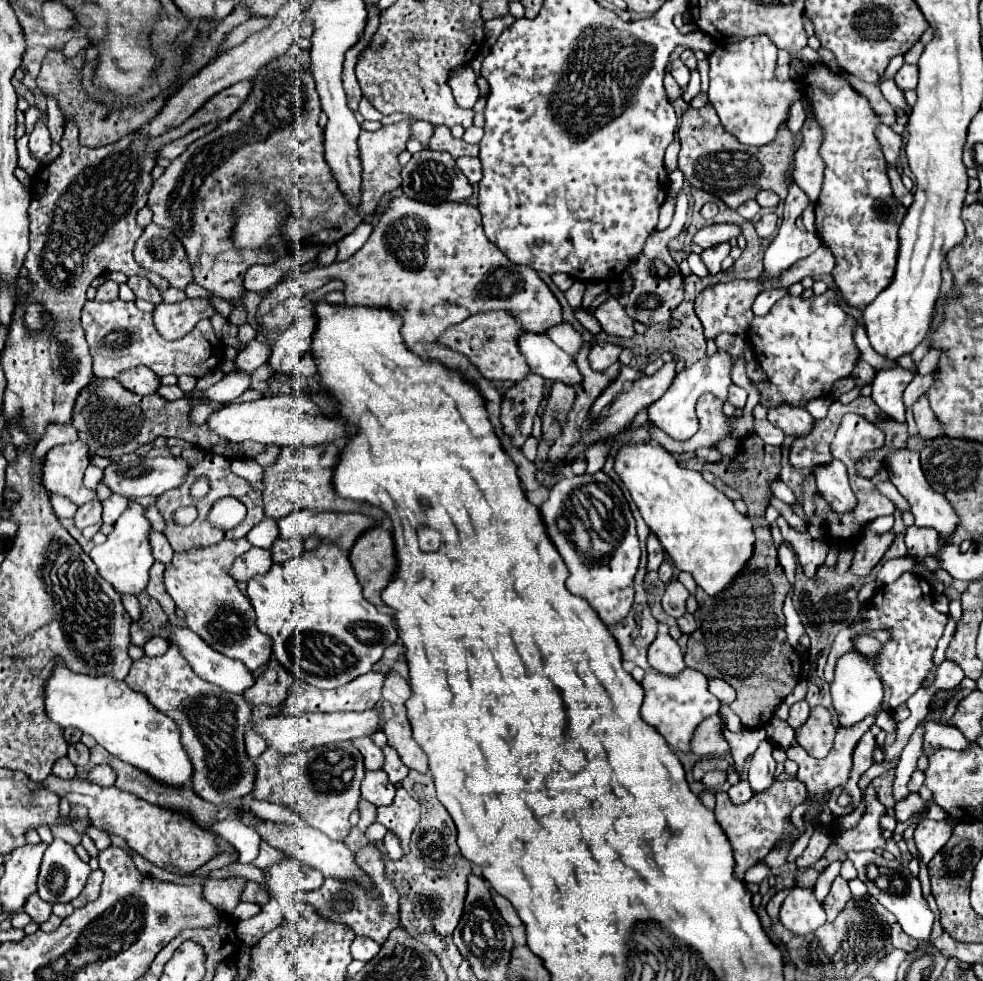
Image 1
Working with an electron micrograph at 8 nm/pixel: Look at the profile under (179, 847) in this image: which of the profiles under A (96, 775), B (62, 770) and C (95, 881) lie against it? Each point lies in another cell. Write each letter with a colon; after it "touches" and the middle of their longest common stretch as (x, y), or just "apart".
A: touches (98, 784)
B: touches (61, 777)
C: apart

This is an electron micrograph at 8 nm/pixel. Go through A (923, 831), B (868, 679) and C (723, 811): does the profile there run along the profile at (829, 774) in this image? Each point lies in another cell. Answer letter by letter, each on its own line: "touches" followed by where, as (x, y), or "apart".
A: apart
B: touches (859, 721)
C: touches (804, 786)

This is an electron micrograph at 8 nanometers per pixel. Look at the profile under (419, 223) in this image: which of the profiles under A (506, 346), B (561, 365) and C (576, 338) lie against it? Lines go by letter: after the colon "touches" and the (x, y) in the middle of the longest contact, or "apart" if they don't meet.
A: touches (482, 312)
B: touches (534, 333)
C: touches (553, 325)

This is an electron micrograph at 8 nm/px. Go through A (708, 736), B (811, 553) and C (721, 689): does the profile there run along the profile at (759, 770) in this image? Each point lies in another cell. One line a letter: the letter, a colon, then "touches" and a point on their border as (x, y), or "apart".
A: apart
B: apart
C: apart

